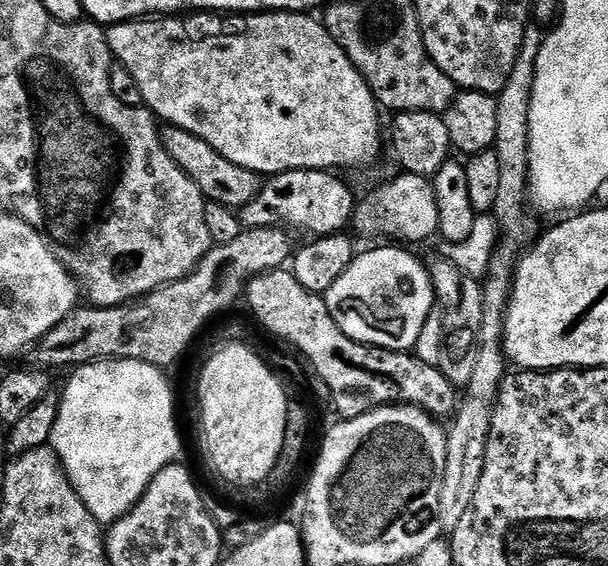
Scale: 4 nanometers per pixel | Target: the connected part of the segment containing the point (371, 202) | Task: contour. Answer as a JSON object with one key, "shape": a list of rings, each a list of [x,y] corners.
{"shape":[[[400,174],[393,184],[380,188],[369,200],[355,205],[354,228],[364,236],[393,236],[393,241],[409,240],[416,244],[419,240],[428,240],[440,230],[436,189],[423,176]]]}

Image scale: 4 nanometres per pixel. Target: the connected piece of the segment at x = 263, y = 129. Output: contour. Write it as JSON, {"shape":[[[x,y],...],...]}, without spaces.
{"shape":[[[282,12],[279,14],[264,14],[259,17],[260,25],[257,28],[248,28],[245,32],[236,32],[233,36],[208,36],[205,40],[192,40],[188,28],[180,18],[141,18],[130,20],[127,24],[113,24],[107,29],[108,45],[113,57],[138,82],[138,90],[142,90],[142,98],[145,105],[165,125],[187,132],[190,136],[196,136],[204,140],[220,156],[224,156],[238,167],[245,168],[247,172],[254,172],[261,177],[269,178],[277,173],[286,171],[298,171],[300,169],[325,169],[340,170],[336,168],[356,168],[359,164],[368,164],[380,152],[380,115],[381,109],[376,102],[375,94],[370,86],[358,74],[358,70],[350,62],[350,58],[334,42],[334,38],[328,33],[319,19],[311,20],[308,14],[294,12]]]}

